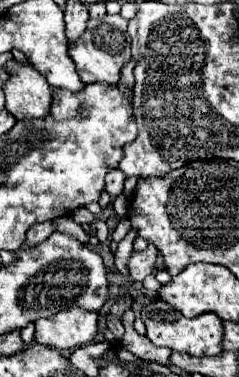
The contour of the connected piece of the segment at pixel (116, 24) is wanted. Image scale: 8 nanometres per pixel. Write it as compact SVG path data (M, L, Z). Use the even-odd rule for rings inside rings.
M103 16L99 20L89 20L85 34L77 40L75 46L69 46L69 56L77 66L77 74L85 84L95 84L95 82L105 82L109 86L117 84L121 78L123 66L131 58L131 42L127 34L127 20L117 16Z

